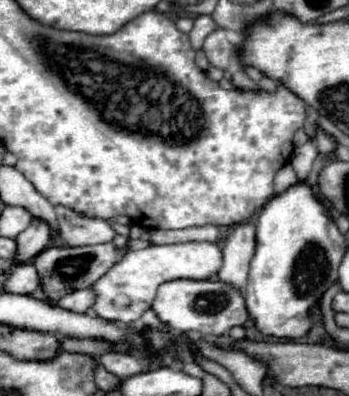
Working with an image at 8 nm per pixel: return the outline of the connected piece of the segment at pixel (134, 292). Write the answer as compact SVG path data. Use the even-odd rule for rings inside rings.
M184 242L184 244L166 244L166 246L146 246L142 250L130 250L120 262L116 262L92 288L98 296L92 306L94 312L110 322L132 324L148 310L154 302L156 288L162 282L190 278L190 280L208 280L222 266L222 248L216 242Z

